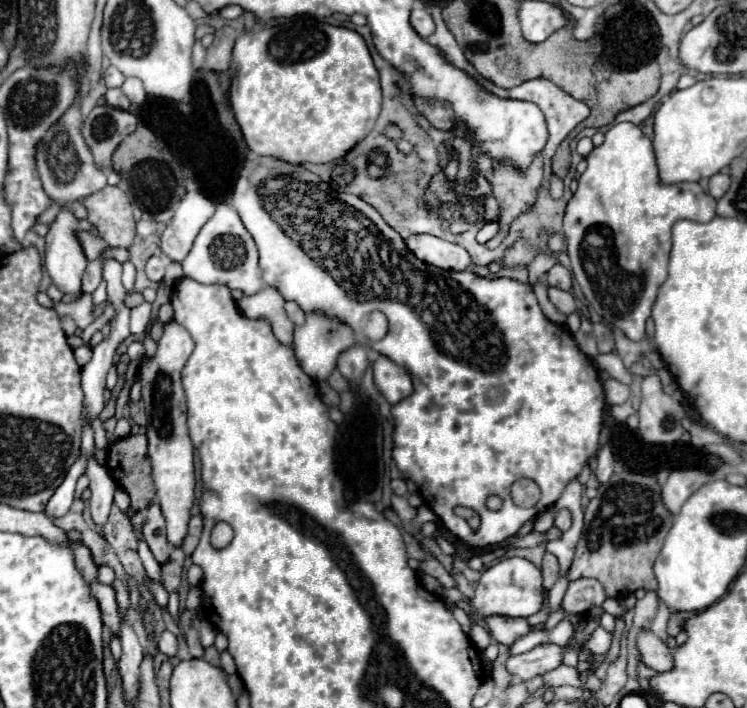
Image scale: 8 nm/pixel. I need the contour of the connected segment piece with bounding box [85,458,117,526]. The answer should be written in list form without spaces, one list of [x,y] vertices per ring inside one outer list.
[[[93,458],[89,460],[85,474],[91,480],[91,488],[95,486],[95,524],[103,526],[109,518],[109,512],[113,506],[113,494],[115,494],[117,486],[111,480],[109,472],[103,466],[99,466]]]

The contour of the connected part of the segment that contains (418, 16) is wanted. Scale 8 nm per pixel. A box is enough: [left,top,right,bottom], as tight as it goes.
[411,6,435,38]

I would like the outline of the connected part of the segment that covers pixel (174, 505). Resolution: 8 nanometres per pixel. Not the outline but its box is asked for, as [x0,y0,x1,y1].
[139,320,195,546]

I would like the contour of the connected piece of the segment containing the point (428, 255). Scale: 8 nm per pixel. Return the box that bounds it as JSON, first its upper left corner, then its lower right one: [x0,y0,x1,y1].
[405,234,473,270]

